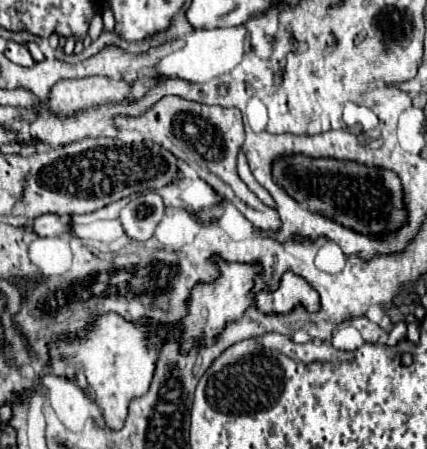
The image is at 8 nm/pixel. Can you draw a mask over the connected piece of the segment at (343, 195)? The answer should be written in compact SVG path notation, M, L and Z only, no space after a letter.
M296 153L278 157L278 161L272 165L272 177L306 209L320 213L322 217L354 233L376 235L378 239L384 239L408 223L404 187L398 181L398 175L390 173L390 169L378 169L356 161L338 161L330 157L314 159Z

